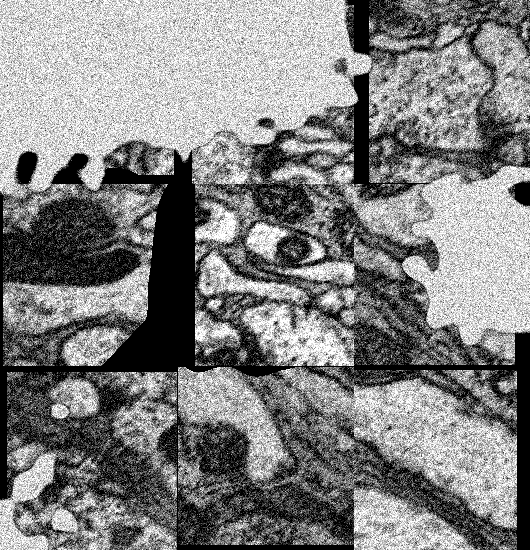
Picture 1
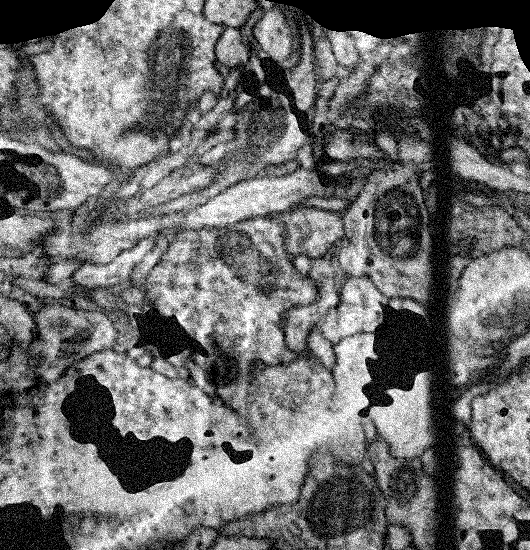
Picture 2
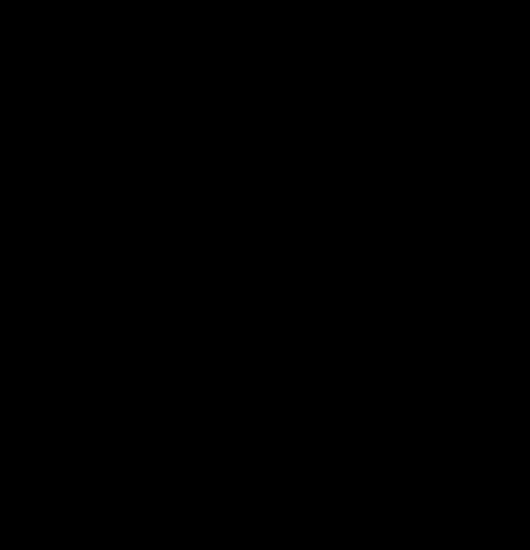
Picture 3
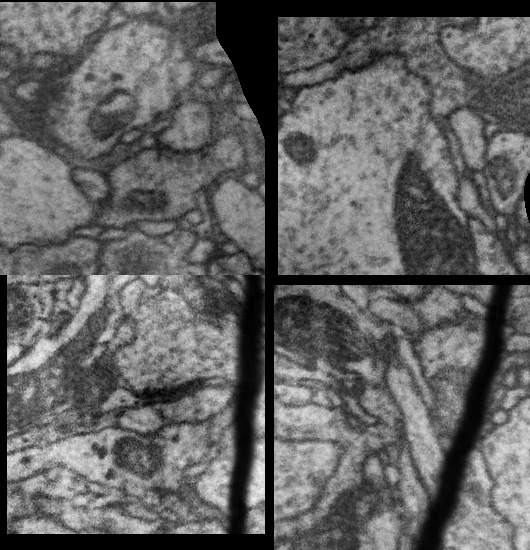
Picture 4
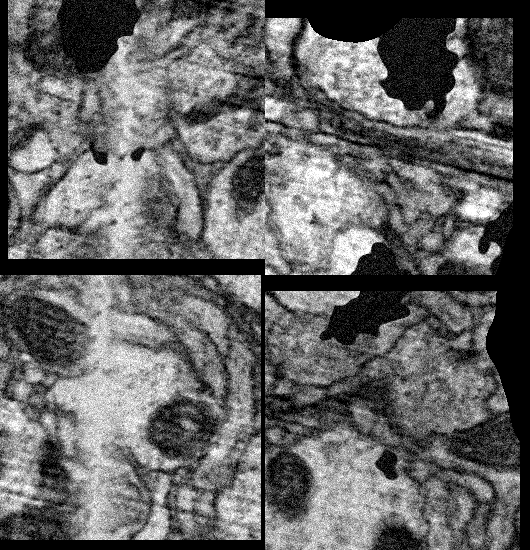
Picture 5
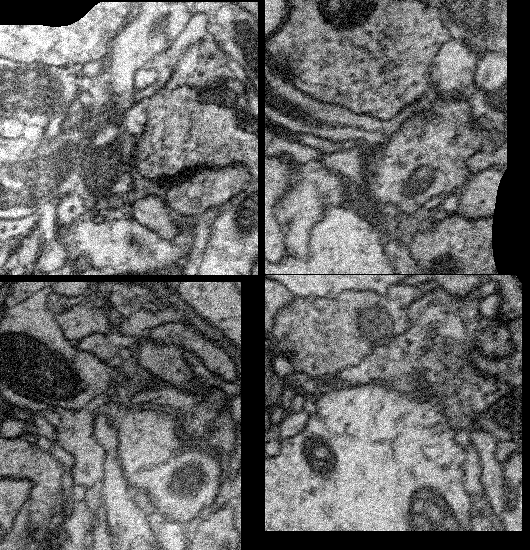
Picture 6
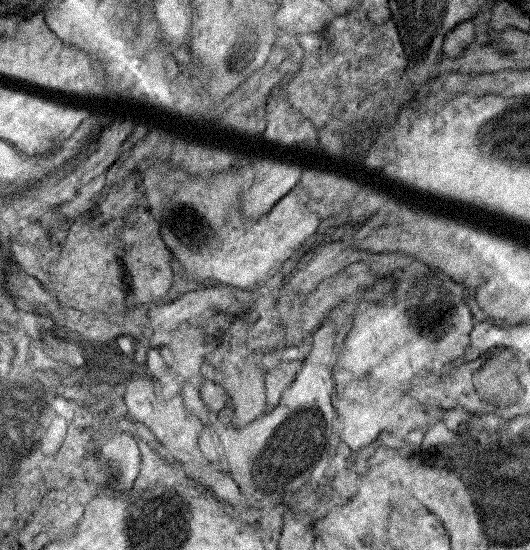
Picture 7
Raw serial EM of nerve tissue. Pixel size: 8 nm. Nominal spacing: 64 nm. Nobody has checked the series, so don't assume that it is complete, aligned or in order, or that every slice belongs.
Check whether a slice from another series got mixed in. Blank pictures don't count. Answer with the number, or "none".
1

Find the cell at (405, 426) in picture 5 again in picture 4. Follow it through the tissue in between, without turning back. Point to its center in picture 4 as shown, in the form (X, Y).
(138, 269)

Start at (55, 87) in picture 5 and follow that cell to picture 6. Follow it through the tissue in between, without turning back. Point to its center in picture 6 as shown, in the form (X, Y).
(10, 128)

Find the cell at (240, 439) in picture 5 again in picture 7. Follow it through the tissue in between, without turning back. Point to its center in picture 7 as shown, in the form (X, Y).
(426, 242)

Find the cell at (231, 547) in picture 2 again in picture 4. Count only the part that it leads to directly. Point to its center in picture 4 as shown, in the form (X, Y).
(466, 122)

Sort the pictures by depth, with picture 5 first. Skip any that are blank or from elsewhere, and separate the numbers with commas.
5, 7, 6, 4, 2

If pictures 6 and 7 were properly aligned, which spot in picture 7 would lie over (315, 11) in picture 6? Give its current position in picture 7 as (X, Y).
(0, 103)

